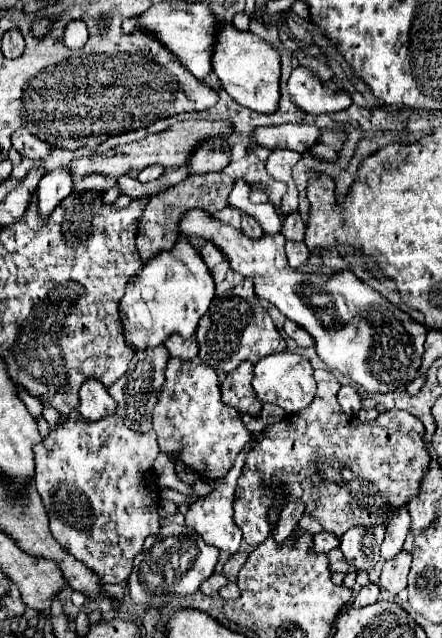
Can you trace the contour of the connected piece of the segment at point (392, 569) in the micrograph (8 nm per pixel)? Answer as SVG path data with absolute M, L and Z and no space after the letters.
M401 551L401 555L397 555L395 559L391 559L383 565L379 583L385 587L385 591L389 595L397 595L399 591L403 591L407 587L409 567L411 567L411 555L405 551Z

